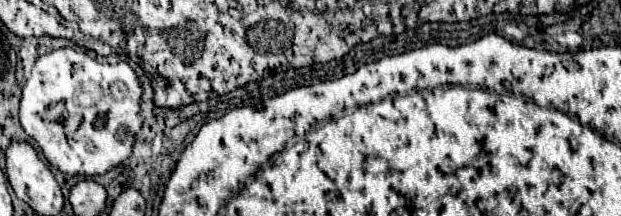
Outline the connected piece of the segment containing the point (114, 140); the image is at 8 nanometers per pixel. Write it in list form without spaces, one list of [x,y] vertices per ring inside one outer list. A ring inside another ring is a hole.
[[[72,47],[56,49],[38,57],[30,77],[26,79],[20,99],[20,123],[24,131],[36,139],[50,165],[60,167],[60,171],[68,175],[102,175],[128,159],[132,153],[134,135],[142,125],[140,95],[142,87],[138,75],[126,61],[116,65],[98,63],[82,51],[74,51]]]

